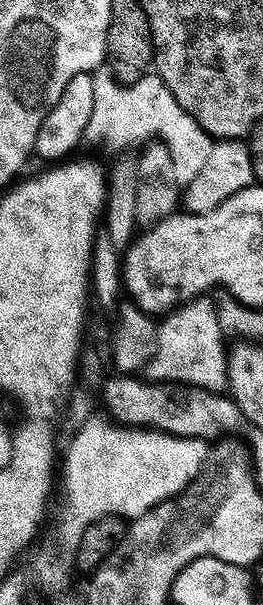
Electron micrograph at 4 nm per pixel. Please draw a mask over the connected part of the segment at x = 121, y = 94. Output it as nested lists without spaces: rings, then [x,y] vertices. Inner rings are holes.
[[[98,68],[92,71],[92,75],[91,89],[95,101],[83,139],[86,147],[102,146],[105,150],[121,150],[129,130],[138,130],[141,134],[153,134],[149,136],[156,136],[165,143],[174,160],[178,183],[186,184],[198,176],[211,152],[214,139],[181,107],[179,100],[175,100],[167,84],[156,72],[144,74],[137,82],[128,84],[118,82],[108,68]]]

